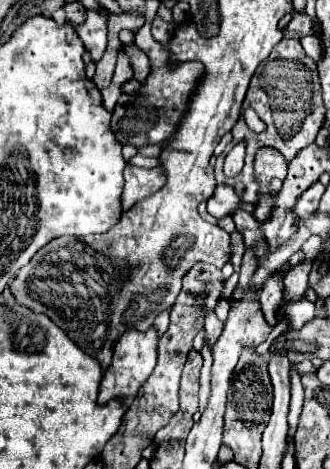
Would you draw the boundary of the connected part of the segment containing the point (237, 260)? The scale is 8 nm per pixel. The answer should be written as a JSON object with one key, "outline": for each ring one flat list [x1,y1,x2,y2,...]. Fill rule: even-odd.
{"outline":[[232,231,232,265,234,265,234,271,240,271,240,263,242,263,242,255,244,255,244,241,242,241,242,235,238,231]]}

